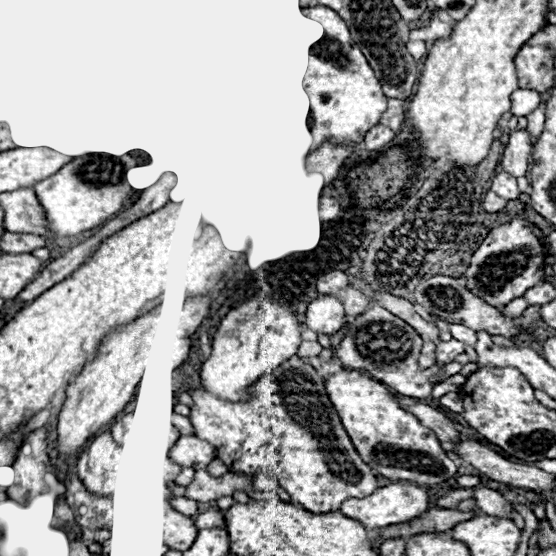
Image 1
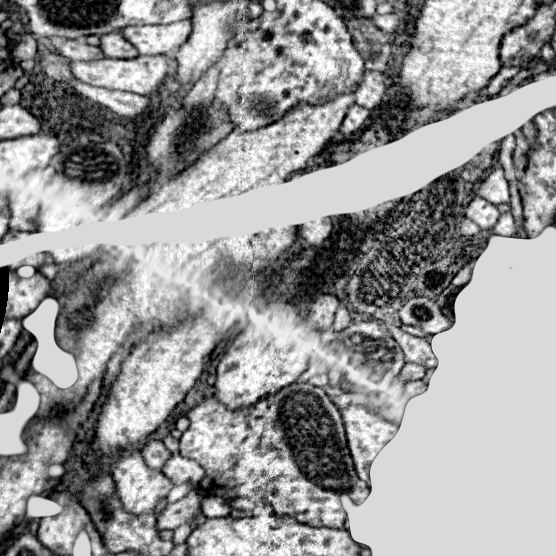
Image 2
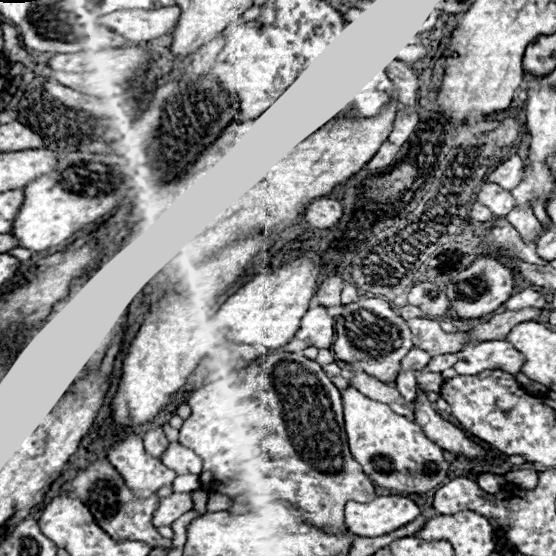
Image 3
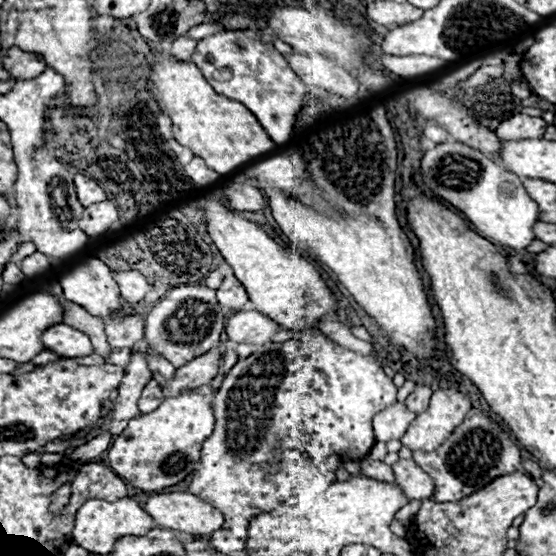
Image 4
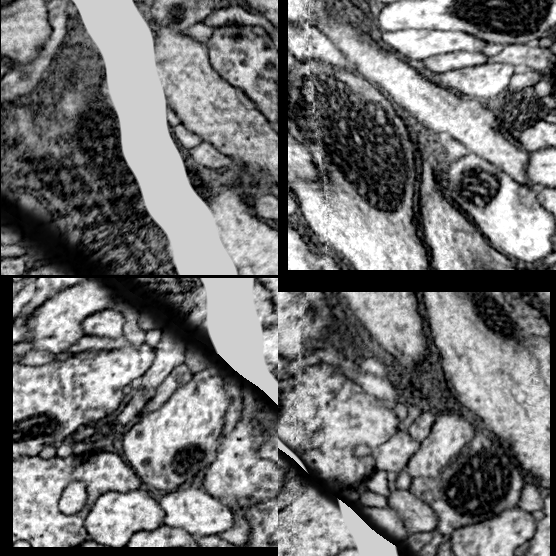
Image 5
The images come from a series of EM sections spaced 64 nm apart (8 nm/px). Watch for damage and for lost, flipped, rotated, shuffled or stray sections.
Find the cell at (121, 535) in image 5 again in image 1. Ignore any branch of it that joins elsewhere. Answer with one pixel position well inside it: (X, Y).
(494, 540)

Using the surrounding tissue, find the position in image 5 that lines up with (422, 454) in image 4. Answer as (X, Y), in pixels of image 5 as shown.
(419, 487)

